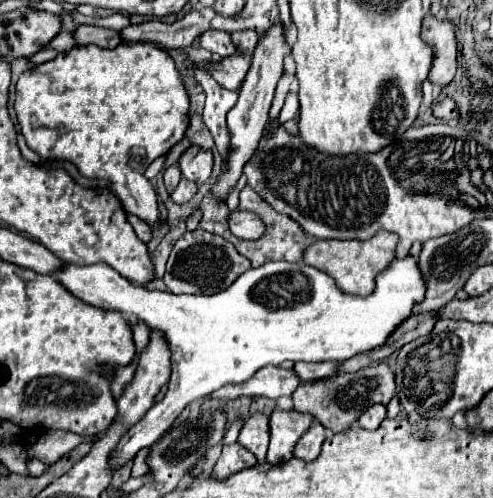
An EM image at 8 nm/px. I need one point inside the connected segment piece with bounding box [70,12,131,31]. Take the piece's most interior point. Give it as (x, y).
(117, 21)

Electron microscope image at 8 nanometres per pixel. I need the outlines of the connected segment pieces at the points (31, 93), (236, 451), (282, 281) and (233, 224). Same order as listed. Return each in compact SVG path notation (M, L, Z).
M94 44L74 46L54 60L38 64L20 74L16 82L14 110L20 132L30 150L44 160L68 160L86 178L108 180L110 190L118 196L124 210L136 214L150 226L158 224L156 192L144 176L146 168L174 144L184 138L188 94L172 58L154 44L120 44L116 48L98 48Z
M228 444L222 448L222 454L220 454L220 458L212 470L212 478L226 480L228 476L232 476L232 474L236 474L248 466L254 466L254 464L256 464L254 454L250 454L240 444Z
M414 256L394 260L378 274L376 288L366 298L342 294L326 272L302 262L266 262L258 268L250 268L238 282L214 296L180 296L148 290L126 280L102 262L92 266L66 264L58 280L86 304L120 314L134 314L144 320L148 328L162 332L170 346L172 378L168 392L122 436L112 454L116 468L134 458L140 448L152 446L192 400L204 398L226 384L246 382L250 374L256 374L268 364L280 366L286 360L342 362L382 346L394 328L410 316L412 304L420 302L426 292Z
M232 212L230 214L230 230L238 238L254 240L264 234L262 222L250 222L250 212Z

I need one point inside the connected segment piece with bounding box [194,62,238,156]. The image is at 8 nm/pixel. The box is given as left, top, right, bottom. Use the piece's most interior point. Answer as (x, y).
(218, 101)

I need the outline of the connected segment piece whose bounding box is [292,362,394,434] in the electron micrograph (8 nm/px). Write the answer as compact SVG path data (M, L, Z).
M380 362L376 366L362 368L354 374L336 374L314 382L304 382L296 388L292 400L296 412L314 414L324 428L330 428L332 432L338 434L348 430L360 418L360 414L370 406L374 404L388 406L392 396L394 396L394 374L386 362Z

